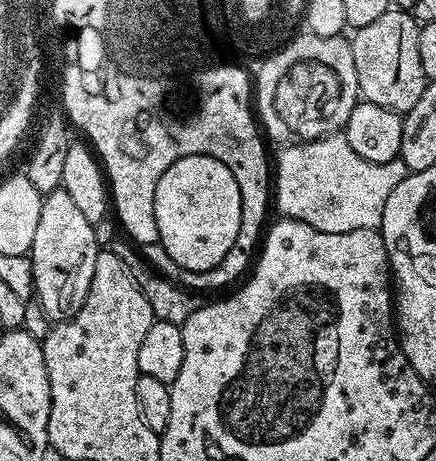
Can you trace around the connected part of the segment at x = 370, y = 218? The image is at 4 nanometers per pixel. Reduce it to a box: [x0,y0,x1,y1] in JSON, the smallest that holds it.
[276,135,408,233]

